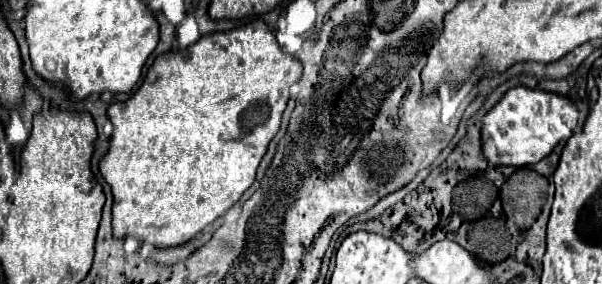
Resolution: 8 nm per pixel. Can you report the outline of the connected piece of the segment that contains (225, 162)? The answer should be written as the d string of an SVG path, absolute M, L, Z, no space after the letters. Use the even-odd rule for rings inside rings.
M261 19L241 25L233 31L227 31L227 33L205 35L197 43L193 43L189 49L169 51L169 53L159 55L155 59L155 63L149 67L145 81L135 91L135 95L131 95L123 103L113 103L107 109L107 117L113 125L113 133L109 139L109 151L99 161L99 171L101 171L103 179L111 185L111 193L113 193L113 221L111 221L113 223L113 237L125 239L125 237L135 235L141 243L151 243L155 247L177 247L177 245L183 245L185 241L191 241L203 227L207 227L217 217L221 217L235 201L239 201L243 191L249 189L251 183L255 181L255 171L267 151L267 145L279 131L281 115L283 115L287 101L289 101L289 87L295 81L299 81L301 71L303 71L301 63L281 51L281 47L275 41L273 31Z

